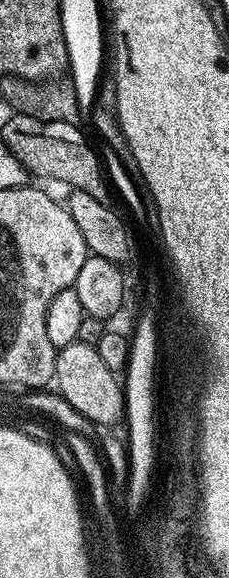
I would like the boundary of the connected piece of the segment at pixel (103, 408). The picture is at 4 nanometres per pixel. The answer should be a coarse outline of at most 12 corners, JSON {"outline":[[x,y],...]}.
{"outline":[[94,345],[55,354],[60,397],[82,420],[124,420],[124,386]]}

